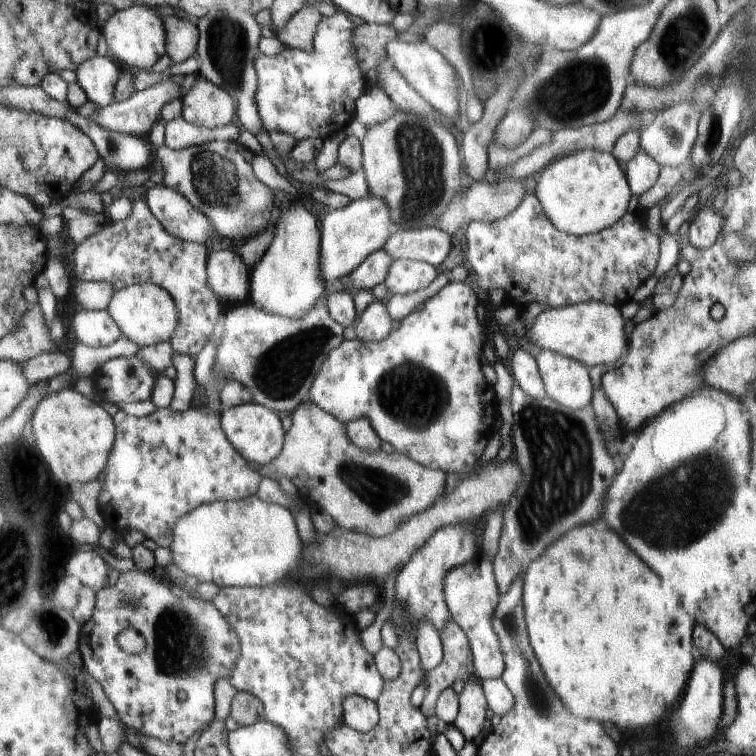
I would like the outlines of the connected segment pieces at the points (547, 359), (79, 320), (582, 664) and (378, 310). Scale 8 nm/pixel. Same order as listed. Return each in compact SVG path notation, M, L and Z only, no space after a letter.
M542 350L536 362L548 397L571 409L588 407L595 386L585 365L549 350Z
M82 310L76 314L73 327L80 342L91 347L110 347L124 335L110 311Z
M601 518L600 522L596 522L596 524L573 528L566 534L568 536L562 536L556 541L556 544L552 543L552 548L548 547L542 556L532 562L523 576L523 605L526 609L527 632L530 634L534 654L552 691L561 701L564 701L568 712L574 716L601 720L602 723L612 720L612 722L616 722L614 726L618 728L619 726L652 724L652 722L664 718L668 708L676 702L676 698L681 698L680 694L682 694L682 690L685 690L684 686L690 676L690 670L695 668L694 656L692 656L694 617L686 616L686 612L674 592L662 590L660 578L624 544L624 540L616 532L610 530L610 526L606 524L604 518Z
M376 300L366 307L354 324L358 340L378 342L394 330L396 322L390 320L391 315L386 314L386 307L382 300Z

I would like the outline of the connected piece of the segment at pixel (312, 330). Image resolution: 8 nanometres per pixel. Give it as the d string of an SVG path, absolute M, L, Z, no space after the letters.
M382 250L367 256L366 262L346 275L345 279L327 285L314 308L299 319L255 308L250 301L231 306L224 315L224 334L216 349L212 369L216 369L224 380L241 382L250 390L252 402L282 414L292 413L299 404L311 400L309 392L318 378L324 359L342 342L343 325L331 316L327 299L339 291L372 291L376 284L385 282L393 260Z

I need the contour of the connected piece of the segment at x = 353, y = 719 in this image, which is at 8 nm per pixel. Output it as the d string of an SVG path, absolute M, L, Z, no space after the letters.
M348 695L343 699L343 719L346 730L367 733L379 724L378 705L360 695Z

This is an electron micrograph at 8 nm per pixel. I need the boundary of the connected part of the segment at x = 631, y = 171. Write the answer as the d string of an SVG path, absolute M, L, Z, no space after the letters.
M639 150L625 167L632 192L636 195L642 195L655 186L656 178L659 178L658 170L662 168L642 150Z

